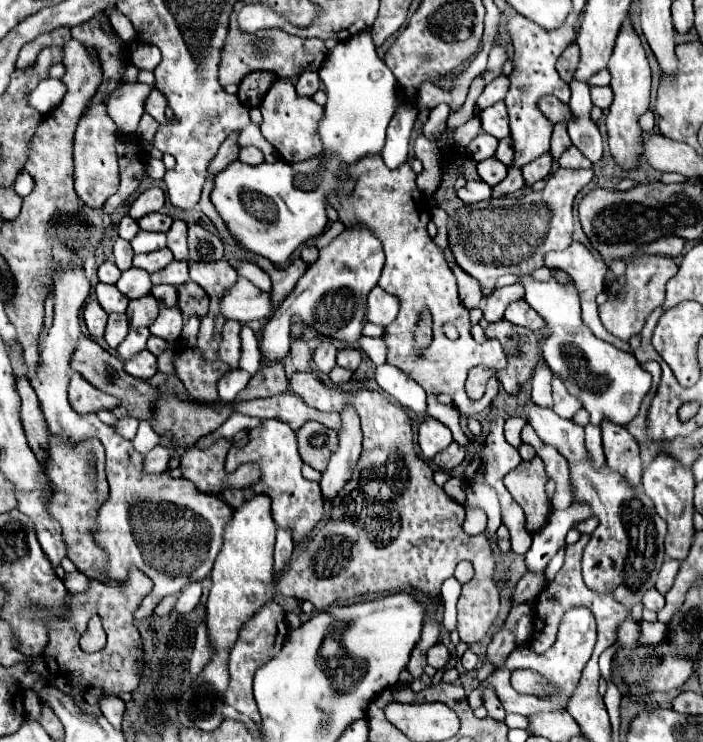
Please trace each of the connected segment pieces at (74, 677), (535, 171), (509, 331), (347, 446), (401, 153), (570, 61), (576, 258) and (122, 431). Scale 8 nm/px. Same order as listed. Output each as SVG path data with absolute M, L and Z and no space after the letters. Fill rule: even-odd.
M131 569L129 579L117 587L107 587L103 583L91 581L91 589L85 593L67 595L69 621L55 621L51 617L49 621L49 645L45 647L45 663L49 671L49 683L59 687L61 691L73 695L75 705L87 711L89 715L99 715L99 697L101 695L115 695L121 691L133 691L139 685L139 679L143 675L143 643L133 624L133 610L137 609L137 603L151 591L151 579L143 575L139 569ZM93 615L101 617L103 629L107 633L107 643L97 653L83 653L79 643L79 633L87 629L87 623ZM65 627L73 633L67 633Z
M541 155L539 159L527 163L525 167L521 167L521 173L523 173L523 179L525 179L525 185L531 187L535 181L541 181L547 177L551 169L551 155Z
M501 319L497 323L489 323L485 335L489 339L499 339L509 361L507 367L497 373L497 379L501 381L507 393L519 395L541 361L539 347L547 331L543 329L531 331L527 327L515 327L513 323Z
M347 407L341 413L343 427L339 431L339 449L331 455L329 467L321 477L321 495L323 501L331 503L335 495L345 487L345 483L351 479L355 471L355 463L361 455L361 427L359 427L359 415Z
M403 103L397 107L397 111L387 127L387 139L385 139L383 151L379 153L389 169L399 167L401 163L407 161L409 137L411 137L417 113L419 113L417 107L409 105L409 103Z
M573 43L573 45L569 45L561 53L561 57L557 61L557 73L559 73L559 77L563 77L569 83L571 77L573 77L573 73L575 73L577 63L579 63L579 47Z
M573 241L563 251L547 253L545 265L549 269L563 269L563 271L567 271L571 275L575 285L579 287L583 323L587 323L587 327L591 331L595 331L595 335L599 335L603 341L611 343L613 335L609 335L605 331L605 327L599 323L597 303L595 303L597 293L601 293L603 287L605 287L603 285L603 279L605 279L605 273L607 273L605 261L593 257L591 251L585 245Z
M121 417L121 419L117 419L117 423L115 423L115 431L117 431L121 437L125 437L125 439L133 439L135 433L137 433L137 425L139 425L137 419L133 419L133 417Z

